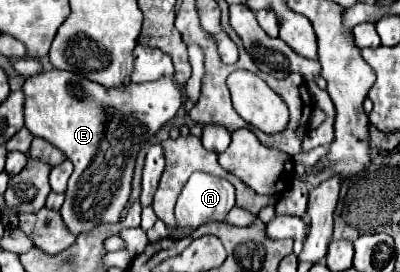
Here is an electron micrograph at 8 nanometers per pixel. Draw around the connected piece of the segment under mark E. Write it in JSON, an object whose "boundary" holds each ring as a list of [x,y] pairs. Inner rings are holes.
{"boundary":[[[52,69],[26,79],[24,95],[26,129],[34,137],[42,137],[58,147],[74,165],[60,213],[68,231],[72,235],[80,235],[92,231],[96,225],[116,223],[120,219],[120,213],[130,199],[132,175],[140,147],[146,137],[154,137],[156,131],[160,131],[176,115],[184,93],[170,77],[106,89],[76,73]],[[114,119],[126,119],[126,151],[104,149],[118,145],[118,141],[112,141],[114,135],[110,135],[110,125],[118,125]]]}

